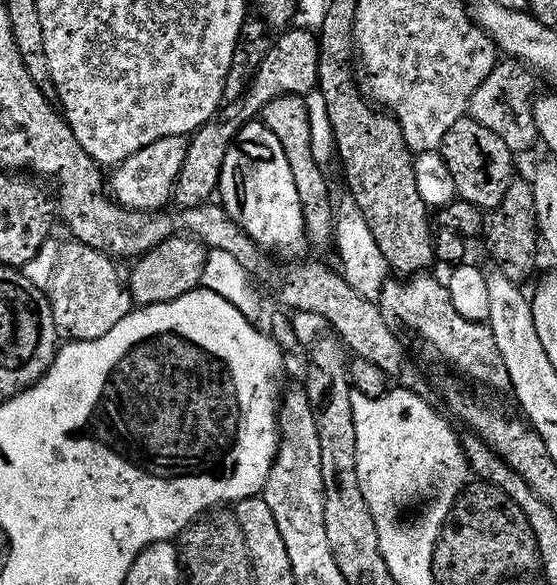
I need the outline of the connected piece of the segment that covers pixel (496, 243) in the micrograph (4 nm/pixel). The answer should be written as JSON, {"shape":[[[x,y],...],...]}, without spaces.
{"shape":[[[516,176],[510,181],[504,198],[487,217],[484,239],[490,243],[490,256],[493,265],[504,276],[517,284],[523,283],[532,272],[536,260],[536,246],[540,242],[538,221],[535,218],[535,198],[533,185],[526,179]]]}

